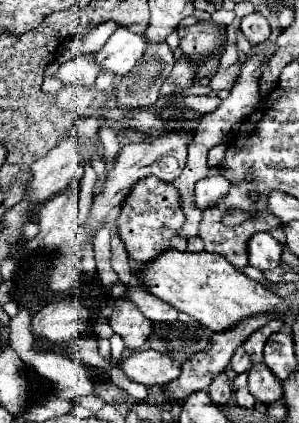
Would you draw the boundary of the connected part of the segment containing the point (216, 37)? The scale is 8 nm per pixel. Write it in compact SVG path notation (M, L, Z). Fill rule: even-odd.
M186 17L180 31L180 49L184 55L198 61L198 77L206 77L216 71L218 59L222 55L222 41L226 35L226 25L210 21L198 21L196 17Z

